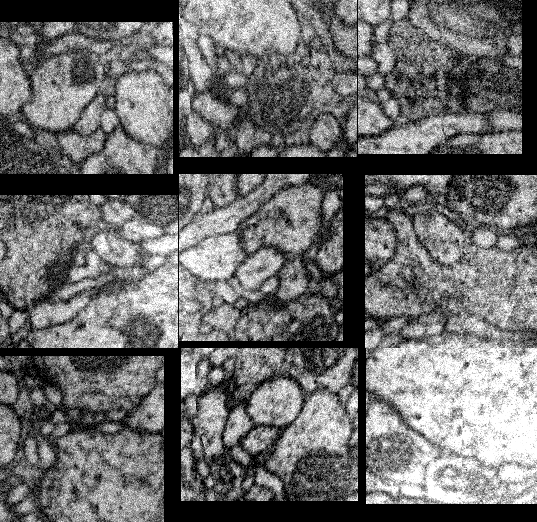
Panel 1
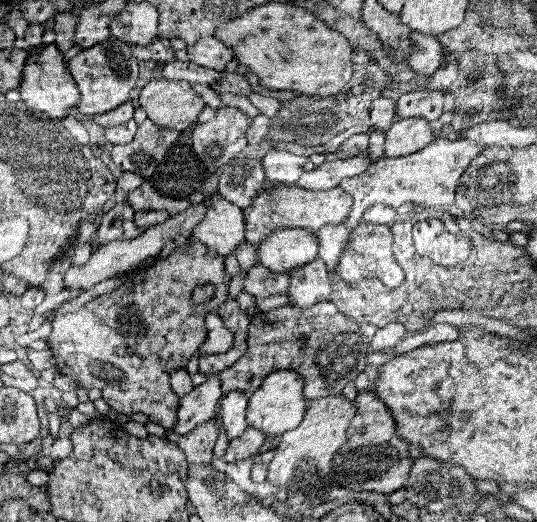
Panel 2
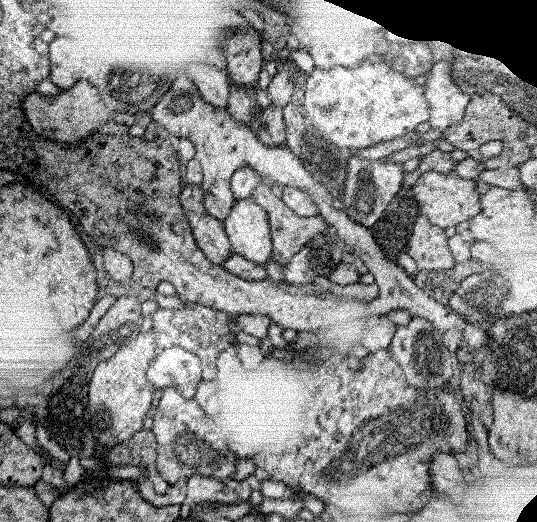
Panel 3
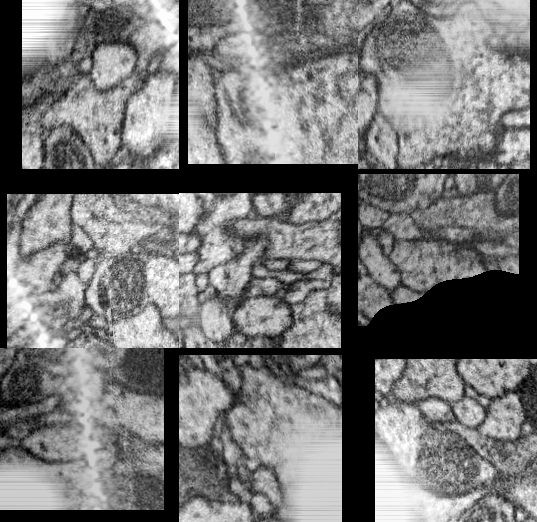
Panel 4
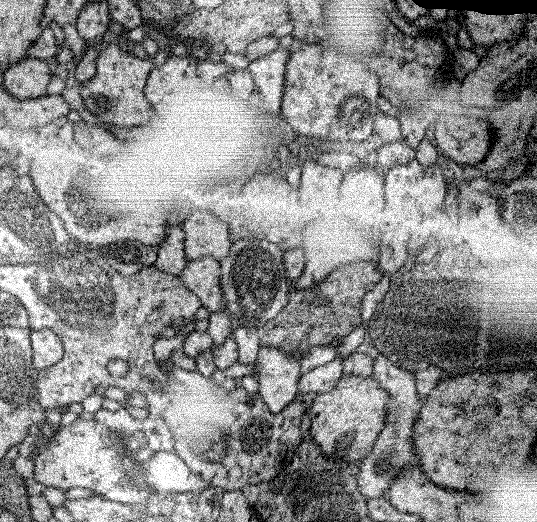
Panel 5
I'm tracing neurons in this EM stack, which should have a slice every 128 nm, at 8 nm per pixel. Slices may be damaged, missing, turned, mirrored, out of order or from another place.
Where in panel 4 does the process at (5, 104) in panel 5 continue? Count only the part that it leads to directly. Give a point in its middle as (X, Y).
(383, 371)

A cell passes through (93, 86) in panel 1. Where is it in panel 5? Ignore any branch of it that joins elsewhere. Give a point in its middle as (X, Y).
(117, 96)

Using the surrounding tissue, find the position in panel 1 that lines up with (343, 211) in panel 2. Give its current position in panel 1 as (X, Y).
(312, 199)

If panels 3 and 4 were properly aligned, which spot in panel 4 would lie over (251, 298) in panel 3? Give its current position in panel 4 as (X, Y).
(254, 236)

